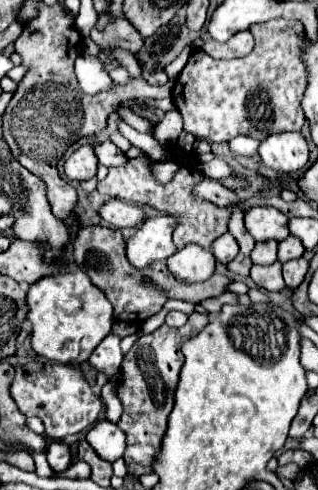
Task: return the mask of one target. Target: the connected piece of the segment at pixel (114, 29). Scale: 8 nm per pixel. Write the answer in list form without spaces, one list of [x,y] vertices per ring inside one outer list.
[[[125,17],[109,23],[105,27],[105,31],[99,31],[94,27],[90,33],[90,38],[107,55],[110,55],[113,45],[119,45],[123,49],[129,49],[133,55],[137,55],[137,51],[141,49],[141,43],[143,43],[143,37],[139,35],[139,31]]]

